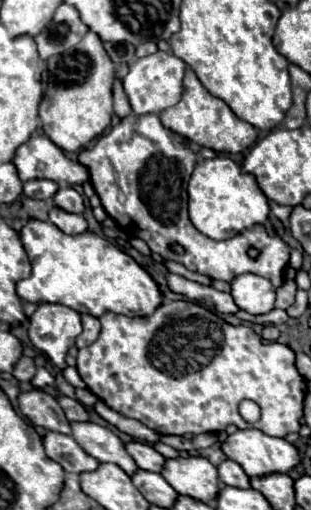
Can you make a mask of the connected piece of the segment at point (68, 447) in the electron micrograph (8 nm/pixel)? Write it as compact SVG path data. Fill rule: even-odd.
M49 431L43 437L43 445L47 451L47 457L57 461L65 473L85 473L85 471L95 471L99 467L99 461L87 455L77 441L71 435L61 435Z

